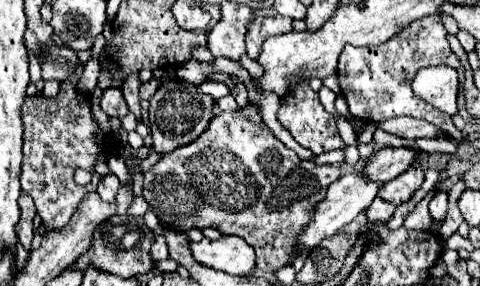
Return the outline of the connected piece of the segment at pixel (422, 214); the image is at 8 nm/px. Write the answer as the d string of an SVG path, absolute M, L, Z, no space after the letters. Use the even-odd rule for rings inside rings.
M428 193L428 195L416 205L416 209L406 217L406 221L404 221L404 227L406 227L406 229L426 231L426 229L430 227L430 223L432 223L432 219L430 219L430 211L428 211L428 203L430 203L430 199L432 199L432 193Z

